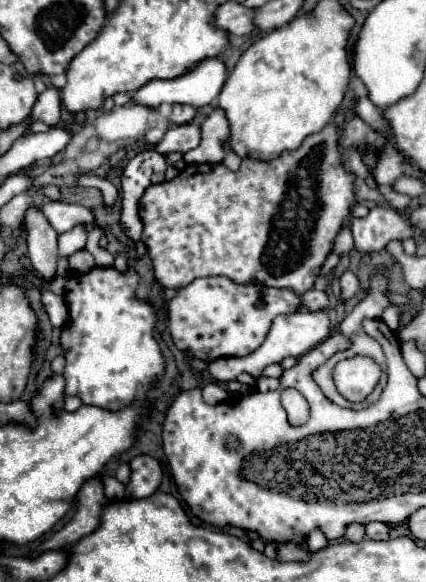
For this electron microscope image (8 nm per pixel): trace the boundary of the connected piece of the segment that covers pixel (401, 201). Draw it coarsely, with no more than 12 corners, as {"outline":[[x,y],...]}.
{"outline":[[380,187],[382,197],[392,209],[402,211],[410,203],[408,195],[392,187]]}

